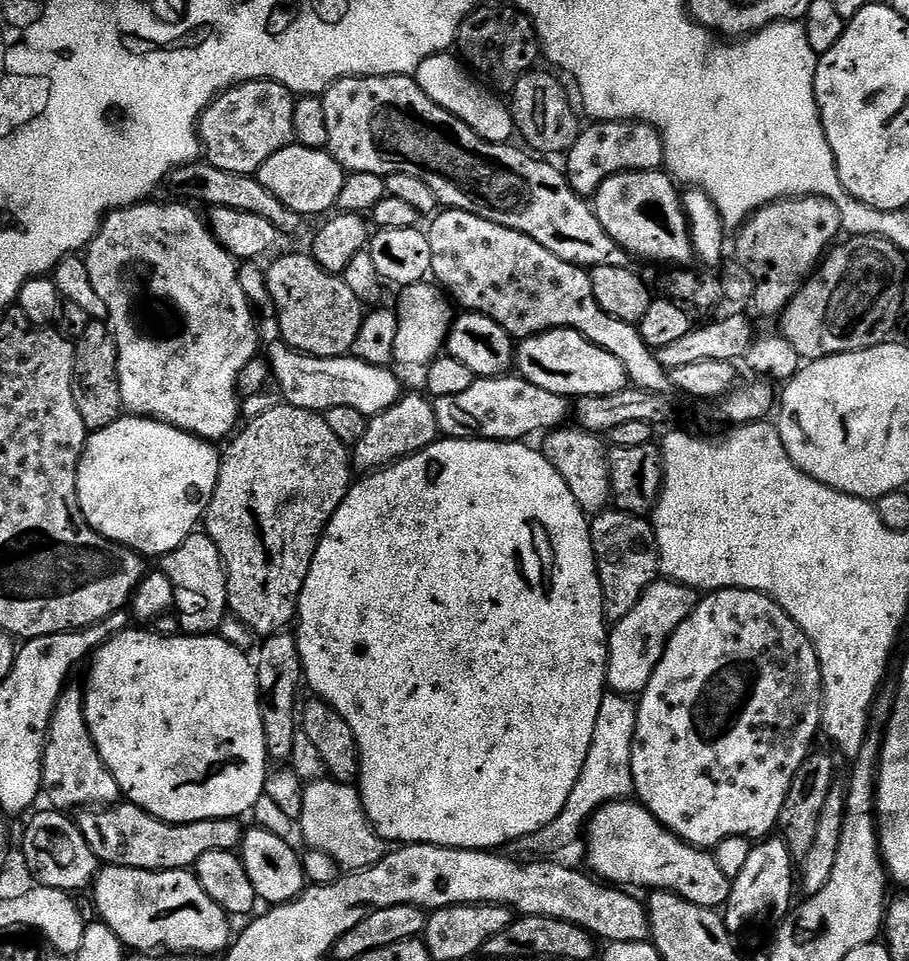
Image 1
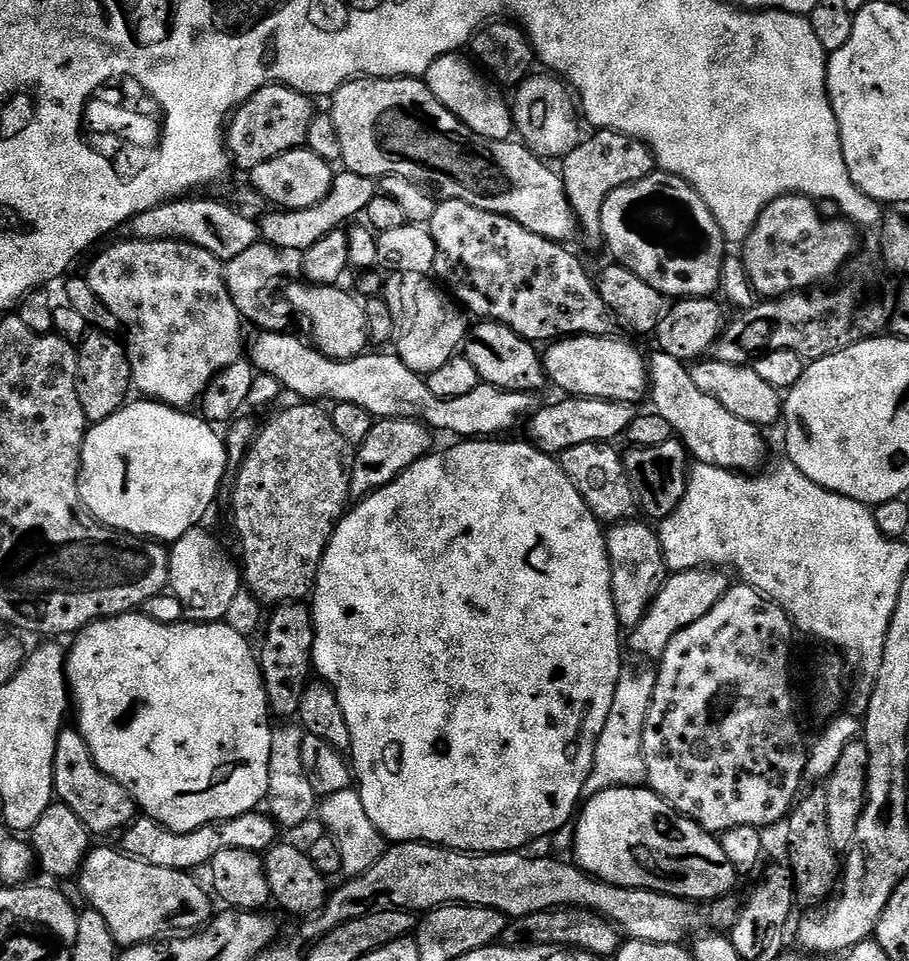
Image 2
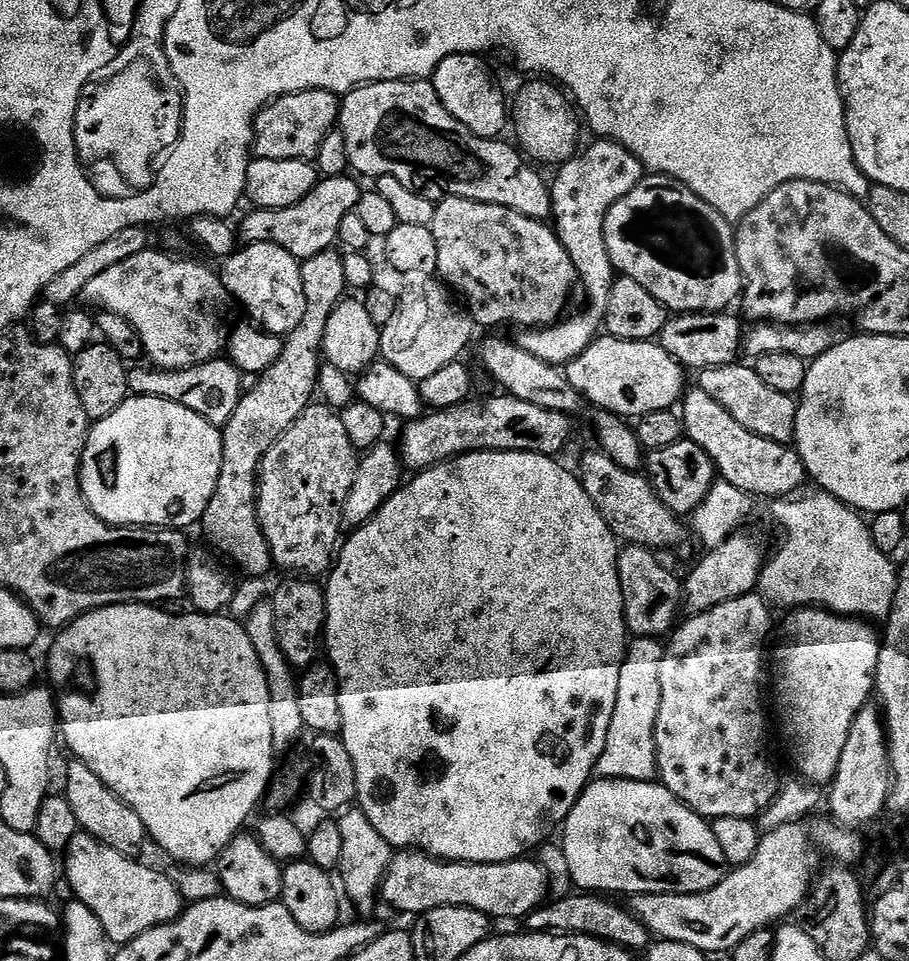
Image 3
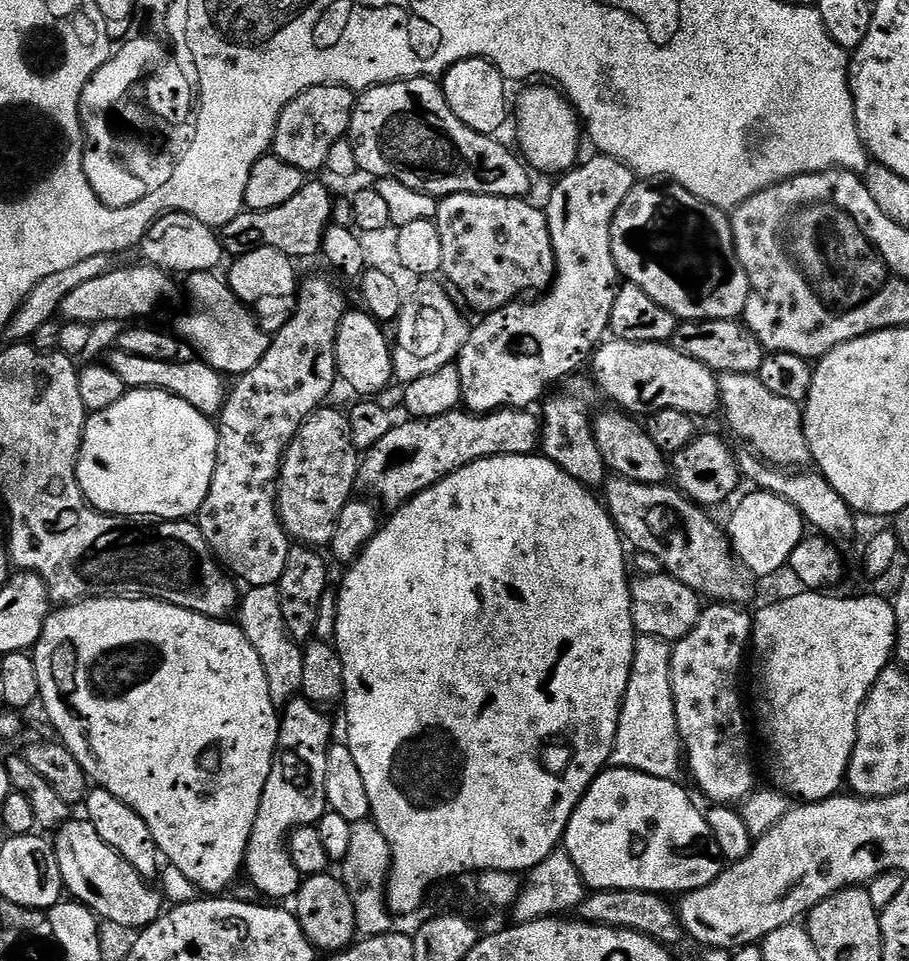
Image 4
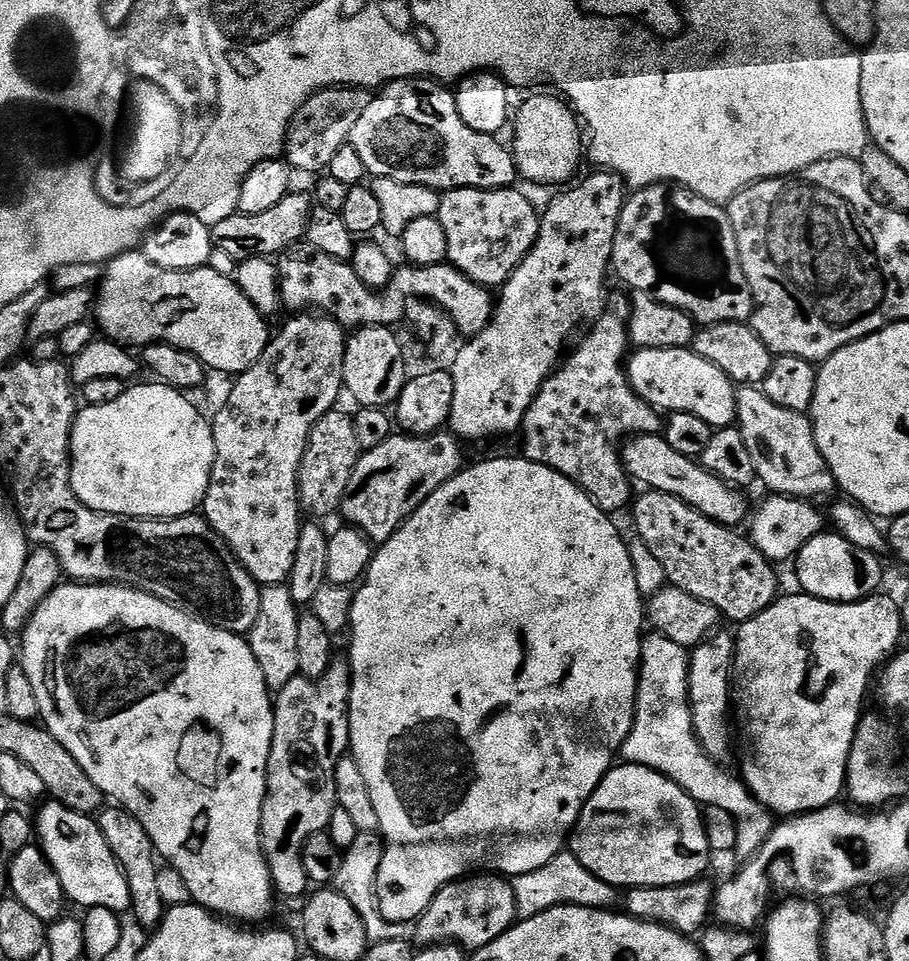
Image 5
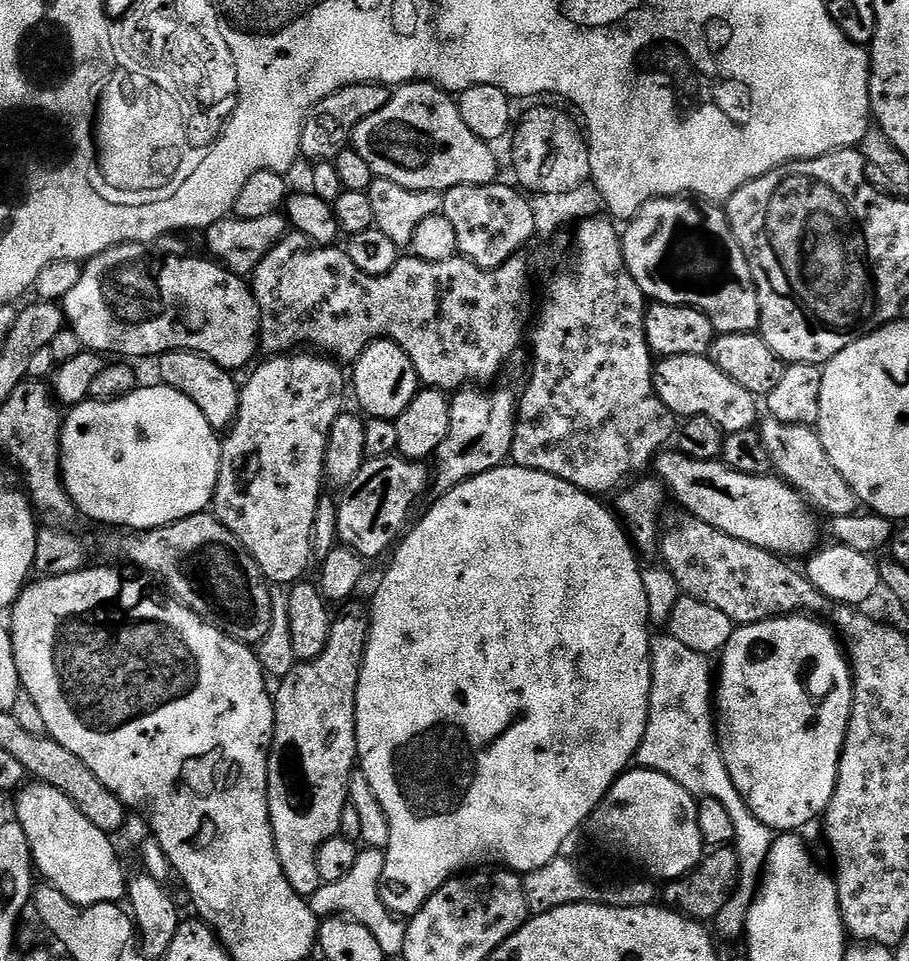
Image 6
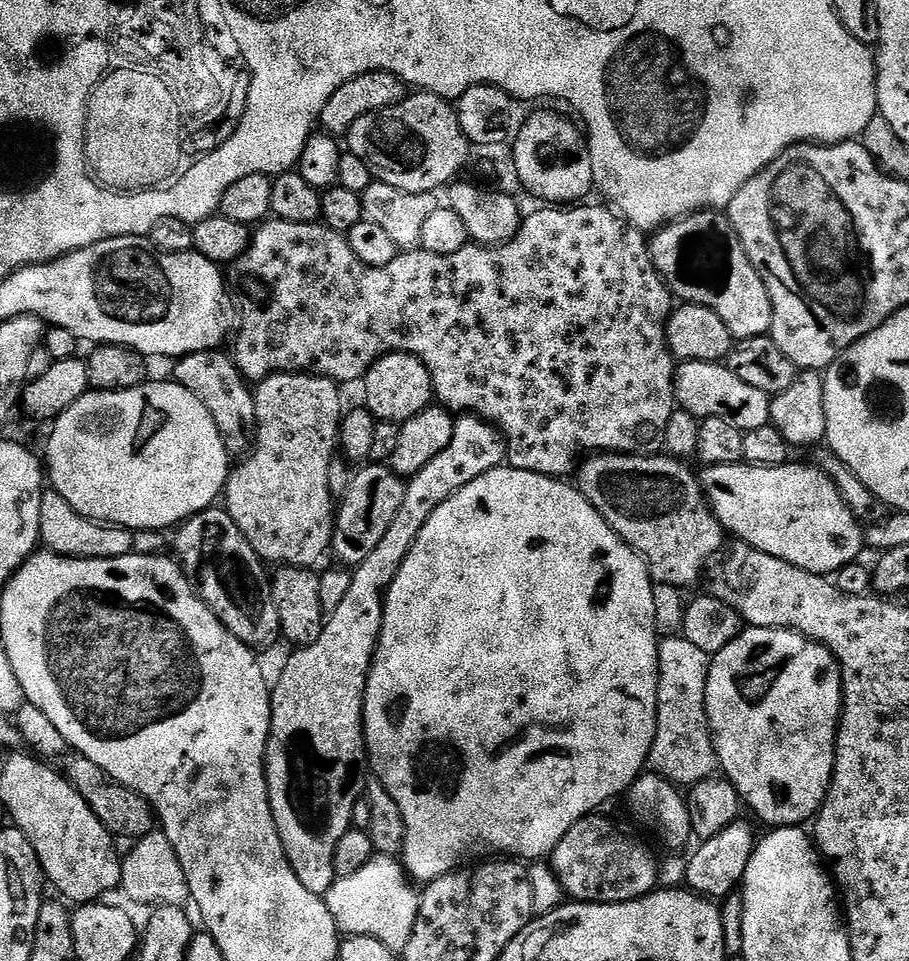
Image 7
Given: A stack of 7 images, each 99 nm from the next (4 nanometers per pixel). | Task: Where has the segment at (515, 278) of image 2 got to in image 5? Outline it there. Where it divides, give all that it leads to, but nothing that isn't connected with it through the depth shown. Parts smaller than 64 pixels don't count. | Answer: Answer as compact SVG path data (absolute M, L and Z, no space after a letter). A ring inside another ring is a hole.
M515 187L510 188L449 188L440 197L440 210L438 219L442 222L442 230L446 230L446 250L448 251L447 263L457 268L462 274L466 274L466 278L470 278L474 282L478 282L483 288L489 290L499 289L514 274L517 266L526 258L526 254L536 244L536 239L540 233L540 216L538 208L531 204L522 193L516 192Z

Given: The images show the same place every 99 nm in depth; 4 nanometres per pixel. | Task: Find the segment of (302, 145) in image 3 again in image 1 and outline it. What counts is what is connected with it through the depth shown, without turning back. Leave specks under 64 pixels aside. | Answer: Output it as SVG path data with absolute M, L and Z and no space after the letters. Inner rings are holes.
M247 80L244 84L236 84L221 92L210 106L204 110L198 121L198 135L202 156L207 163L218 166L218 170L230 170L230 174L246 174L255 176L266 162L266 158L274 158L278 150L288 147L295 141L294 106L297 97L286 86L273 80Z

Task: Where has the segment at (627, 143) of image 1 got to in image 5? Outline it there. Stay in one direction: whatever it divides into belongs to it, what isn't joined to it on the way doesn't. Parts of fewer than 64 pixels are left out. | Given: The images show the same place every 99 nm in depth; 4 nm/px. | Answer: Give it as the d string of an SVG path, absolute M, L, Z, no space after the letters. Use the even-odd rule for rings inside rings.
M592 170L592 173L590 173L581 184L575 184L576 183L573 183L571 186L557 191L560 193L549 202L548 209L546 209L545 212L543 209L542 215L540 216L540 233L536 239L536 244L528 251L526 258L516 267L512 277L499 289L498 299L495 301L494 311L492 313L492 321L490 321L477 336L473 336L467 342L464 342L464 345L460 348L460 353L452 360L450 371L454 378L454 402L450 406L450 418L448 419L447 427L450 429L451 435L459 438L461 441L492 440L495 436L508 436L511 432L519 433L524 419L526 418L526 410L530 410L530 406L534 402L538 390L548 380L549 376L556 371L558 365L561 363L562 357L569 347L568 339L575 334L576 327L578 327L583 320L588 320L587 322L599 320L609 307L608 272L610 276L614 234L618 226L618 218L624 209L626 181L620 176L617 176L614 172Z

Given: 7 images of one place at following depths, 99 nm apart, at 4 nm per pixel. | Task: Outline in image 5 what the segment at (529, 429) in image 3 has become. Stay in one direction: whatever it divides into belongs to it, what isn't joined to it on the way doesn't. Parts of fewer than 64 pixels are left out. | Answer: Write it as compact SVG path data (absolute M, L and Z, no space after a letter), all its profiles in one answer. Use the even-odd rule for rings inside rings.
M393 434L382 446L374 446L374 450L361 455L339 511L344 512L351 527L365 532L373 545L385 544L434 490L461 471L465 461L460 447L461 441L451 434Z

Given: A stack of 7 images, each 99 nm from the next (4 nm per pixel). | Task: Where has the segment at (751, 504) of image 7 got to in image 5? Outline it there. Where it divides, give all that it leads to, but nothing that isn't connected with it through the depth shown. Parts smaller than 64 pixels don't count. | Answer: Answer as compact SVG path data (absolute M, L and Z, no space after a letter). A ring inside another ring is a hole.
M663 435L633 436L622 449L624 469L637 485L653 492L674 494L682 502L686 502L694 510L706 514L706 518L716 520L719 524L740 526L750 516L750 507L744 501L745 493L741 489L731 487L724 480L710 474L693 457L678 454L664 441Z

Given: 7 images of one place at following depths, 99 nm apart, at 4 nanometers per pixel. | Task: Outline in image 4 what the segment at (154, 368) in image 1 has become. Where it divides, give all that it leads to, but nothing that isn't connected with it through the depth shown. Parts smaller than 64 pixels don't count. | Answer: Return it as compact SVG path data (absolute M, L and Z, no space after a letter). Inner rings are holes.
M139 262L140 264L136 264L133 268L120 268L120 266L113 267L112 271L107 272L106 274L102 274L102 278L93 278L90 282L85 282L84 285L78 286L78 290L73 290L65 300L62 301L62 306L59 310L59 315L63 317L65 321L69 320L82 320L85 322L97 322L96 320L128 320L124 322L132 322L135 316L148 316L152 311L156 308L156 303L159 302L163 296L168 296L172 292L172 280L173 277L169 275L167 271L164 271L160 268L156 268L155 265L147 263L147 262Z

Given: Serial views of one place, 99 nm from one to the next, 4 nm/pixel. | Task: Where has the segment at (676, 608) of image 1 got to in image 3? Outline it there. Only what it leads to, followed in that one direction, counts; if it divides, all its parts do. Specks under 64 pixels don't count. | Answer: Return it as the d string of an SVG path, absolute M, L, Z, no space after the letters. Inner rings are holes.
M744 530L733 532L717 548L703 554L705 556L693 566L692 573L682 580L682 600L689 613L705 612L714 606L722 606L722 602L751 596L757 591L766 555L763 546L754 537L747 536Z

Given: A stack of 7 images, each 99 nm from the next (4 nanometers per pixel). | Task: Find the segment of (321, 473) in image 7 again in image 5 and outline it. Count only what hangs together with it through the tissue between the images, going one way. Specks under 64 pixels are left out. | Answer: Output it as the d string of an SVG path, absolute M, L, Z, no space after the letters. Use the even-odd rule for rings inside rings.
M296 314L284 324L284 329L280 333L273 335L269 339L266 350L258 358L254 366L250 366L245 372L239 373L235 377L236 385L228 392L228 397L224 400L224 405L220 408L216 420L211 421L212 437L216 447L216 457L214 466L210 474L210 486L208 493L204 495L202 505L202 515L208 521L208 525L221 536L228 551L234 553L240 560L240 565L244 567L250 575L255 578L257 584L265 585L287 585L290 578L290 570L294 570L295 555L298 554L298 540L302 527L302 505L300 503L300 463L306 454L306 446L314 426L321 420L327 412L333 411L337 407L336 399L340 392L345 391L344 387L344 346L346 343L346 330L330 316L323 314Z

